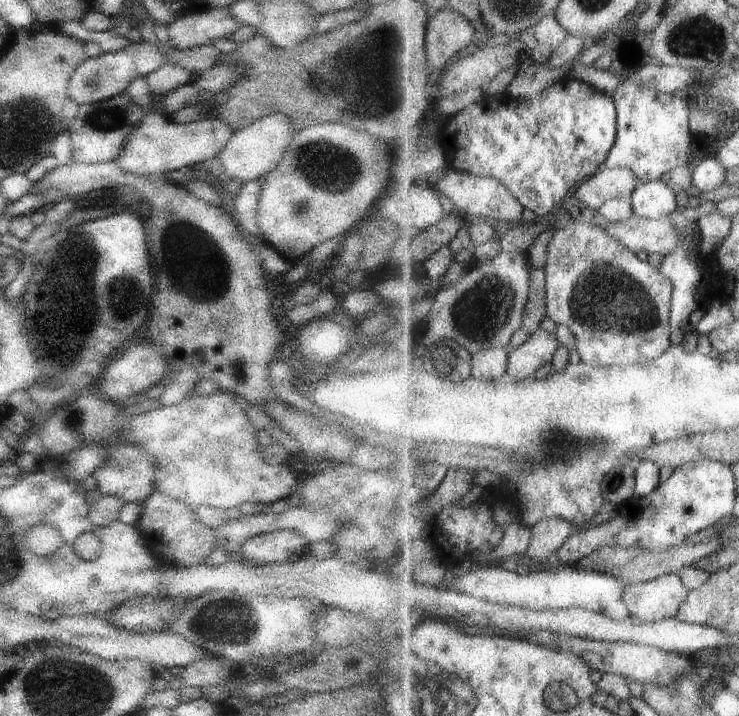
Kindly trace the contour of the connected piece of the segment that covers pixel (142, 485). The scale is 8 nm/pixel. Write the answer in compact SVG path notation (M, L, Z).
M120 444L120 446L112 447L110 445L110 452L108 458L104 462L104 466L100 466L94 474L97 480L97 487L102 494L120 496L126 503L130 502L144 502L148 500L150 495L155 490L155 472L157 462L156 458L140 448L140 446L132 446L132 444Z

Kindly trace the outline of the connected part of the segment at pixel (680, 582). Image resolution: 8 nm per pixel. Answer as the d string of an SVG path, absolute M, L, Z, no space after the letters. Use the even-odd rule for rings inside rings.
M679 572L658 580L641 581L628 586L626 604L632 615L642 620L659 621L679 615L692 594Z

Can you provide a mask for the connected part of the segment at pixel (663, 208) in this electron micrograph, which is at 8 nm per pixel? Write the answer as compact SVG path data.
M664 180L641 183L631 198L635 214L642 218L660 220L679 210L678 192Z

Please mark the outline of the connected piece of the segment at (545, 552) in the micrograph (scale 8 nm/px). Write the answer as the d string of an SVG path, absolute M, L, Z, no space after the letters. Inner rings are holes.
M550 516L550 518L540 520L533 527L532 544L525 553L534 560L553 559L556 550L578 531L576 524L560 516L554 516L554 518Z

